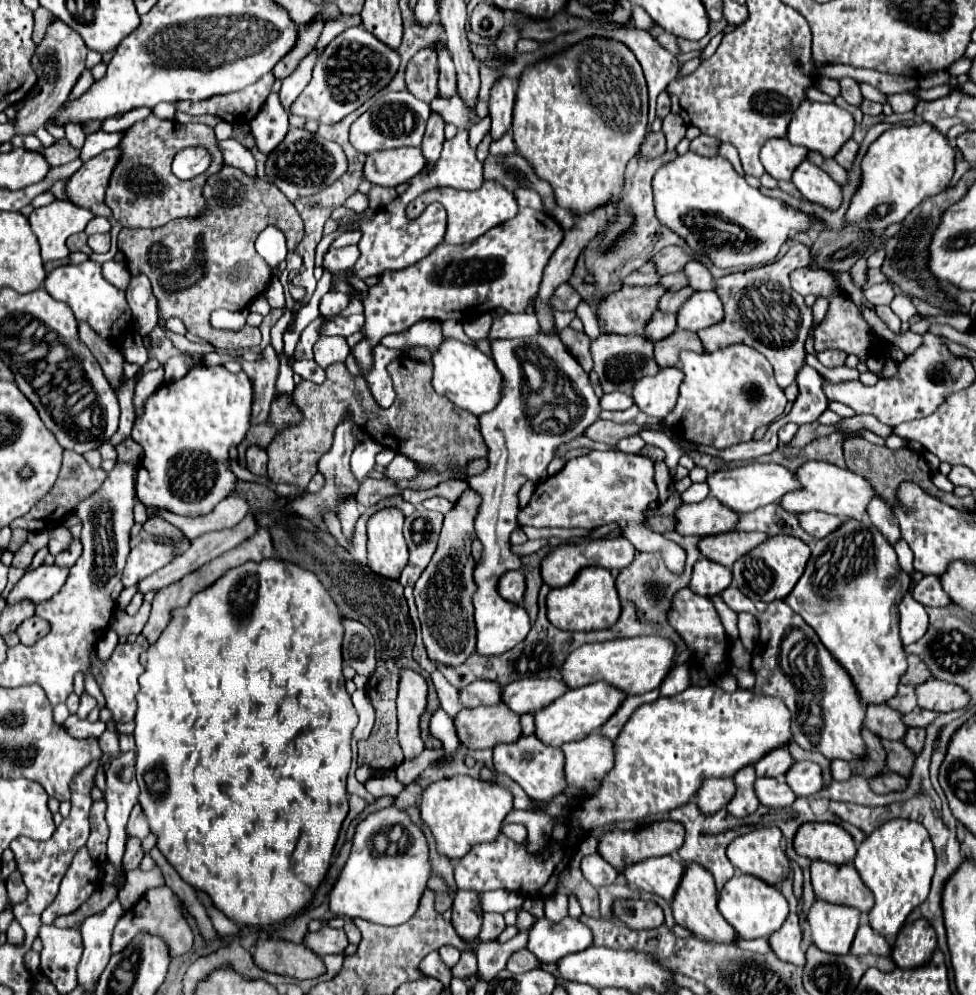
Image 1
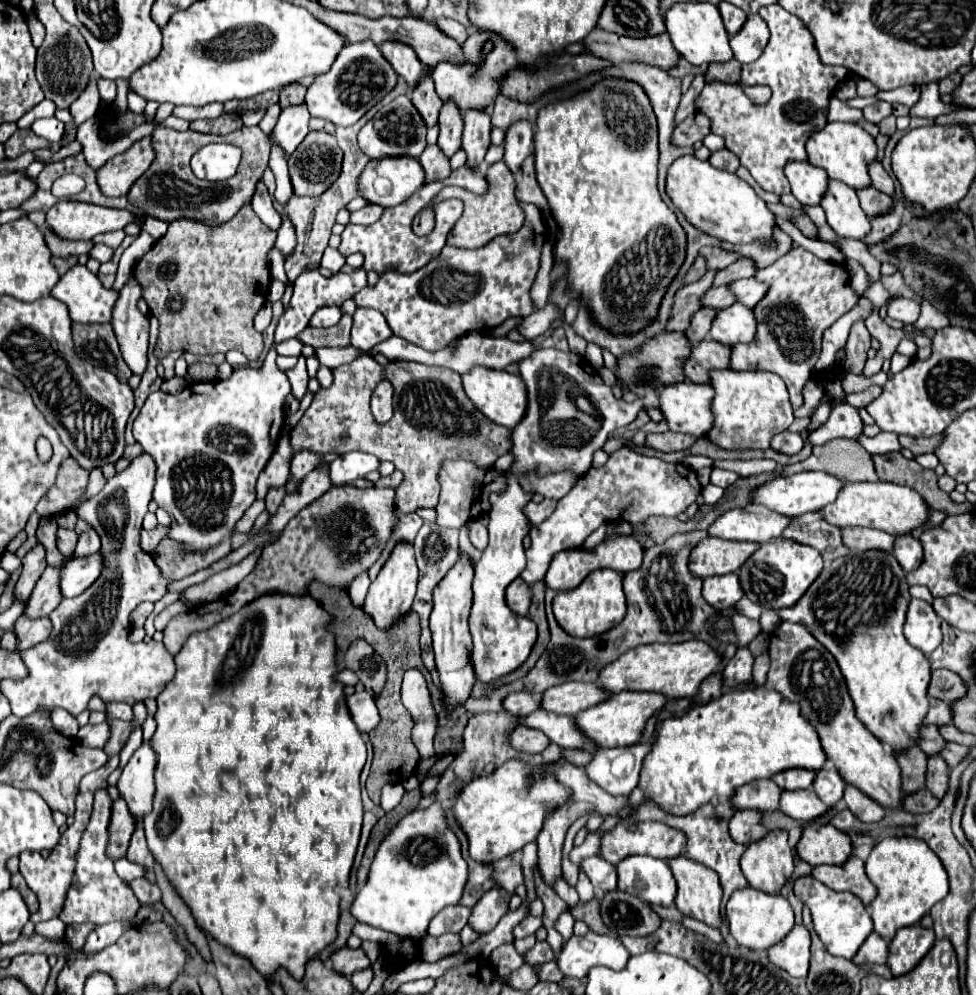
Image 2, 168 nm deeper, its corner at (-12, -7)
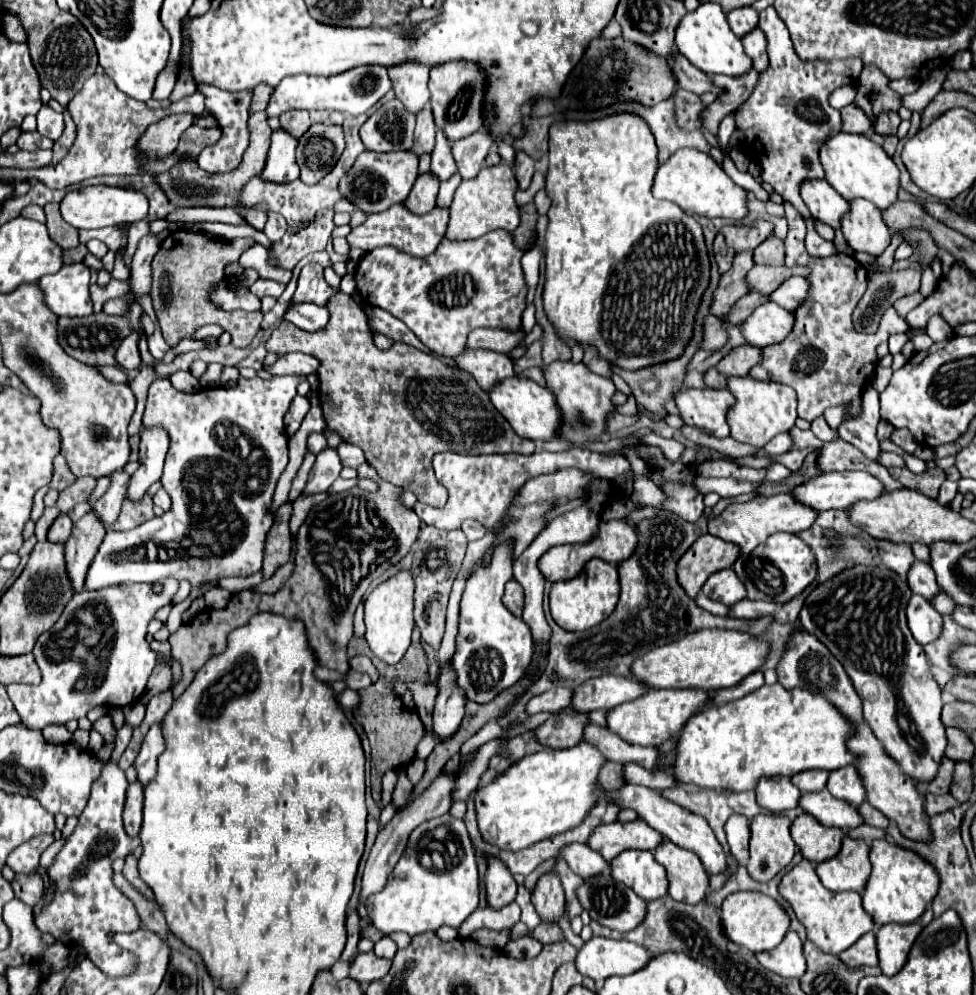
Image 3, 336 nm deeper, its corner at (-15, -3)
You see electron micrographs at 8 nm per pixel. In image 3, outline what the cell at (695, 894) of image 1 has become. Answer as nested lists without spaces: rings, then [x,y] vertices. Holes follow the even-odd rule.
[[[664,840],[656,852],[654,858],[666,868],[670,888],[668,894],[686,904],[698,904],[706,898],[706,892],[710,888],[710,874],[704,868],[702,860],[696,852],[684,850],[670,840]]]

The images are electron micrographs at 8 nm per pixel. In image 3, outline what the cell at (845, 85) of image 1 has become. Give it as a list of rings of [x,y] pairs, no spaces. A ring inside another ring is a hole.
[[[882,112],[882,114],[876,118],[874,130],[876,130],[878,134],[882,134],[882,136],[888,136],[888,134],[896,134],[898,124],[900,124],[898,112]]]

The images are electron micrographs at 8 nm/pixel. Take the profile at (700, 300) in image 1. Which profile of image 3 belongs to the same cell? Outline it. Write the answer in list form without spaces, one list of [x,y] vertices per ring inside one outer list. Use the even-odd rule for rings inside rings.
[[[764,302],[742,322],[740,332],[750,346],[764,348],[784,340],[790,328],[792,328],[792,312],[780,308],[778,304]]]

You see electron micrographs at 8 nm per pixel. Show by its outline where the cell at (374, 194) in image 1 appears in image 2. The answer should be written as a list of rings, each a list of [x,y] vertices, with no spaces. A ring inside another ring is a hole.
[[[369,204],[369,206],[353,212],[349,222],[351,222],[351,224],[371,224],[371,222],[375,222],[377,218],[381,218],[381,214],[383,214],[383,208],[381,208],[381,206]]]

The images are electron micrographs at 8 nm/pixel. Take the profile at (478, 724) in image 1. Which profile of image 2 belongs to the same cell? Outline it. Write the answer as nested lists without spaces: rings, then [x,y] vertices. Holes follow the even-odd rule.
[[[515,728],[515,730],[511,730],[511,746],[519,752],[541,754],[549,744],[551,744],[551,740],[543,732],[537,732],[533,728]]]

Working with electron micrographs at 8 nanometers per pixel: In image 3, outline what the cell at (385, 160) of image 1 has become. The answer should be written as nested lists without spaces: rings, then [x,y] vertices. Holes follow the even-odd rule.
[[[366,150],[358,156],[356,164],[348,170],[344,180],[340,180],[340,192],[356,208],[364,210],[366,214],[374,214],[374,212],[388,210],[396,202],[404,202],[416,178],[418,178],[418,158],[410,150],[392,152],[392,154],[376,154]]]

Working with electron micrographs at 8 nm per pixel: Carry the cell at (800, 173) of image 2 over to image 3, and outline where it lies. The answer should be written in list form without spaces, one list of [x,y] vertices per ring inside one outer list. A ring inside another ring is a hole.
[[[824,178],[804,180],[800,194],[812,218],[818,218],[832,228],[840,228],[840,216],[848,212],[848,202],[842,200],[842,196]]]

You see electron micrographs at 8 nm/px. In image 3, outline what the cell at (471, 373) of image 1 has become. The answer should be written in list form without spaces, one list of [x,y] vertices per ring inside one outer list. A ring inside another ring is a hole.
[[[510,376],[502,382],[496,382],[488,396],[494,404],[494,408],[508,420],[508,424],[518,432],[518,436],[528,436],[530,440],[554,440],[556,428],[560,424],[558,408],[554,404],[554,396],[548,388],[536,384],[534,380],[522,378],[522,376]]]

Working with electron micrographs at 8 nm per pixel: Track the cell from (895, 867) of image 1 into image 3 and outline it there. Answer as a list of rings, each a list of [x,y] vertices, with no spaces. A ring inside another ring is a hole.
[[[886,840],[872,842],[870,862],[872,862],[872,874],[866,884],[866,890],[862,892],[862,902],[864,910],[872,916],[876,926],[884,926],[888,922],[896,924],[916,922],[924,914],[926,906],[938,894],[940,876],[936,868],[932,868],[932,864],[914,850],[906,850]]]

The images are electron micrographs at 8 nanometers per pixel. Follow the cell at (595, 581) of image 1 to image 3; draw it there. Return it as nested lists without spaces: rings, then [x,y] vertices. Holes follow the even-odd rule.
[[[596,558],[584,566],[584,572],[580,572],[580,576],[568,582],[552,584],[550,612],[556,624],[564,630],[588,630],[600,624],[602,620],[606,620],[616,610],[618,598],[620,598],[620,582],[618,582],[616,566],[606,564],[604,560]]]

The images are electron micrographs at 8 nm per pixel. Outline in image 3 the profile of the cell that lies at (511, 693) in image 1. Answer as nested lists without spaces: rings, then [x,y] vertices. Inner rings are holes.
[[[598,676],[580,684],[572,694],[572,708],[580,712],[610,710],[616,704],[638,698],[644,692],[644,684],[636,684],[624,676]]]

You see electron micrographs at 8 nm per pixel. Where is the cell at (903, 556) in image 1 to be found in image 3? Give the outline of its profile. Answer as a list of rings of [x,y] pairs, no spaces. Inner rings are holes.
[[[914,594],[908,602],[908,626],[920,646],[934,642],[942,632],[942,616],[932,608],[932,604],[924,598]]]

